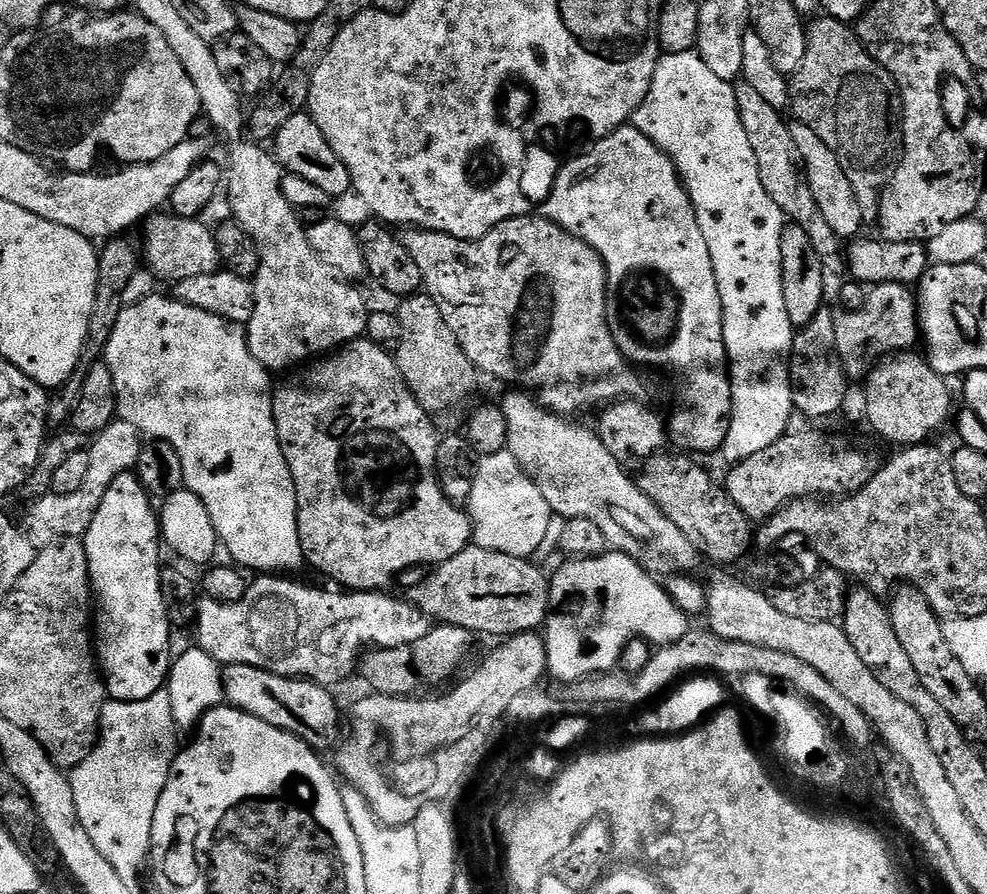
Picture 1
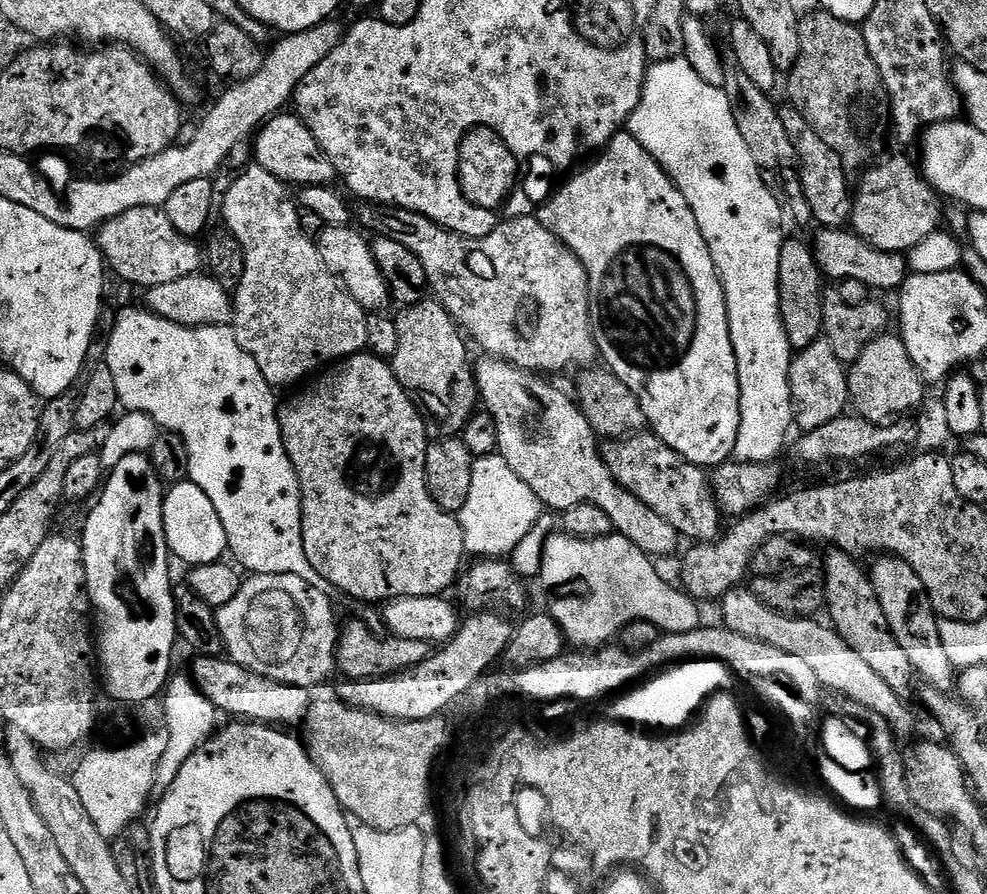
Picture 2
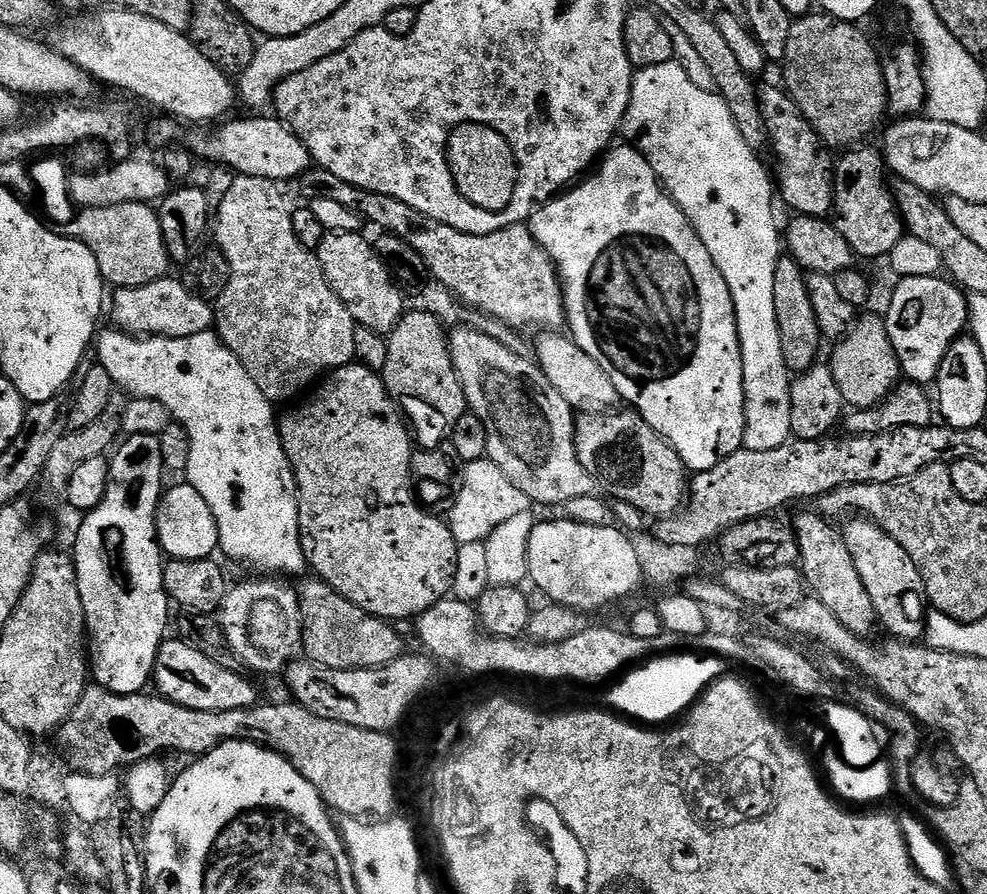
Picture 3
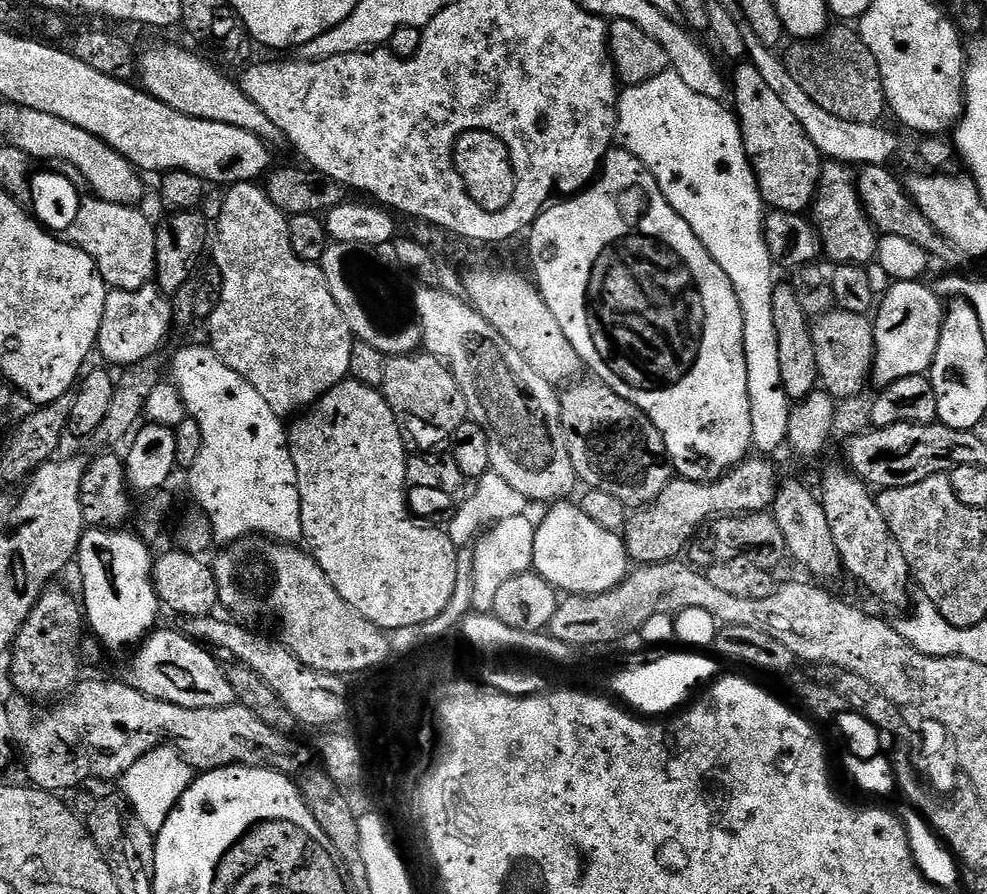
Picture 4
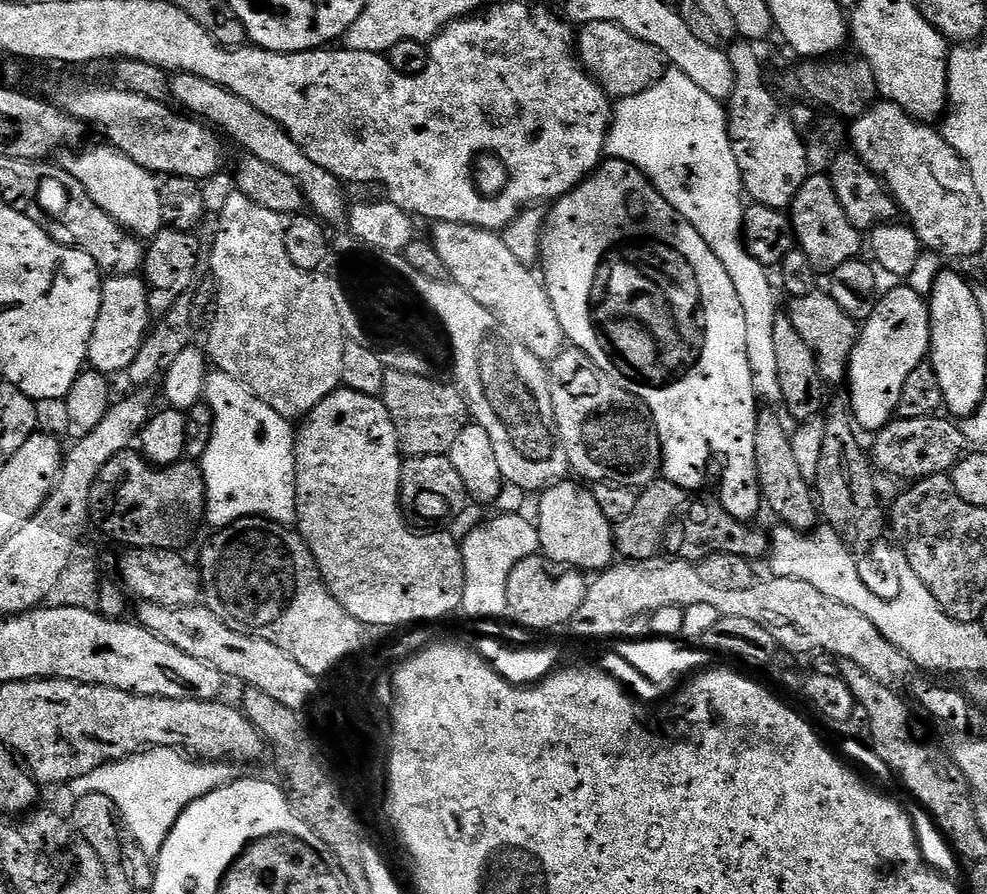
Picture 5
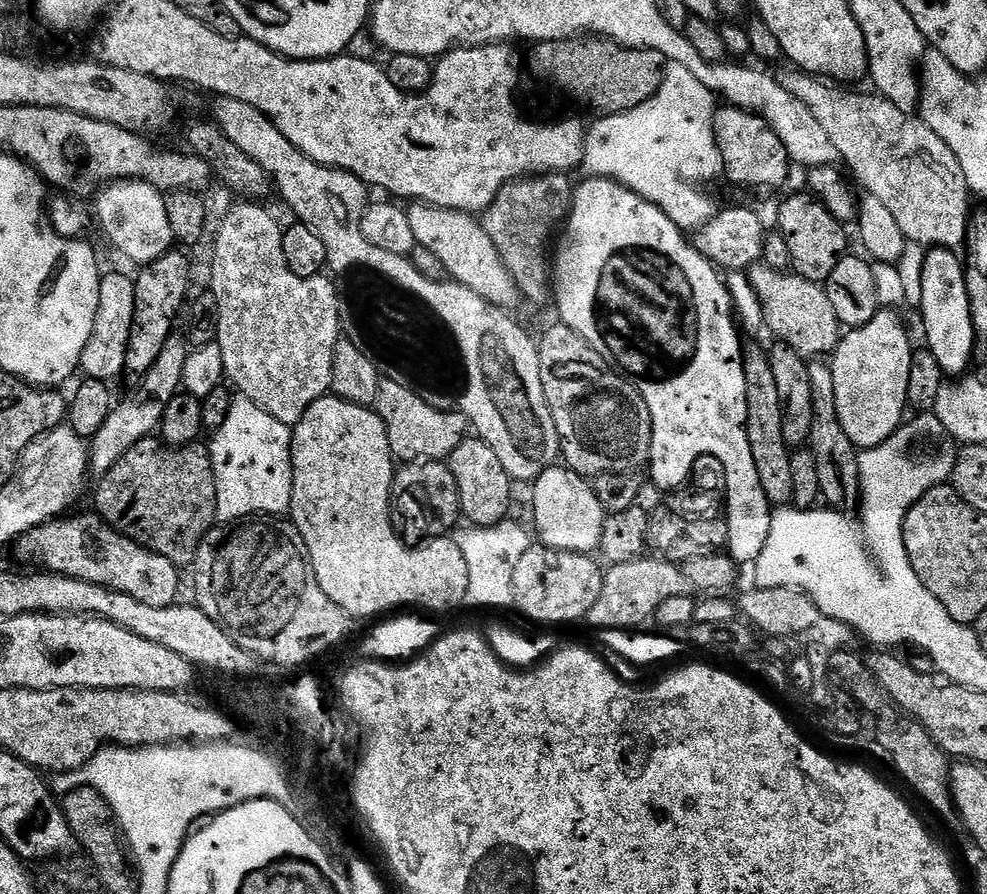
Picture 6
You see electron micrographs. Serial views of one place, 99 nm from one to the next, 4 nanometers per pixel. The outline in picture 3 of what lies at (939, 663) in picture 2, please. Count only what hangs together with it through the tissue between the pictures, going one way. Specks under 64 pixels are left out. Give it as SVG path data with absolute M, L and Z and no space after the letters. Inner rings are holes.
M852 518L847 521L848 525L843 525L842 531L846 547L850 549L850 558L854 558L854 567L858 570L858 578L862 578L866 591L870 594L870 602L874 602L874 610L876 618L881 629L885 628L889 637L903 640L905 642L920 642L926 636L926 617L930 611L930 605L924 594L924 583L922 582L922 574L918 574L918 566L914 566L914 558L910 558L910 554L906 554L906 550L902 550L902 546L898 542L894 542L894 538L890 538L890 534L886 534L886 530L882 530L873 520L867 518Z

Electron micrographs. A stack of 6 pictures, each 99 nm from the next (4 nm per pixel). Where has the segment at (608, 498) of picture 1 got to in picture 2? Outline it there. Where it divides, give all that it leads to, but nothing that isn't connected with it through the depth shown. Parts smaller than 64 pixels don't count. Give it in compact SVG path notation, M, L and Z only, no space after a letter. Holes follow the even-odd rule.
M477 359L474 364L476 391L483 411L491 414L498 426L498 455L510 466L510 470L514 470L514 474L518 474L518 478L522 478L522 482L526 482L526 486L530 486L530 490L534 490L534 494L538 494L541 505L548 510L563 510L579 504L597 504L610 517L613 529L634 542L640 551L653 558L670 555L678 543L674 526L658 518L650 506L638 502L634 494L630 494L612 477L604 461L597 434L581 412L579 403L573 397L571 400L566 393L559 392L554 385L547 384L544 381L547 379L537 373L527 372L504 360L480 359L484 360Z

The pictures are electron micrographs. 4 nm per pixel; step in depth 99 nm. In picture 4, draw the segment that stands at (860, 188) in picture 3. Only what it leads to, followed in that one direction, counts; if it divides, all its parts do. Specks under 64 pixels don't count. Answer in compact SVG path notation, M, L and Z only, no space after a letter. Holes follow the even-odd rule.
M825 159L820 165L820 184L816 188L816 198L812 202L810 219L820 235L823 255L833 265L868 266L876 259L878 229L872 225L872 219L868 217L862 206L856 189L856 178L857 173L853 165L844 164L841 160Z

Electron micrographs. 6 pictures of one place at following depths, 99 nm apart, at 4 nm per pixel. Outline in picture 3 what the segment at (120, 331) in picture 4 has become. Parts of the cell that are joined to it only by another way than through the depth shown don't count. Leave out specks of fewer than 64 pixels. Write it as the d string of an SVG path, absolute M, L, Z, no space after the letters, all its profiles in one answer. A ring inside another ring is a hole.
M165 278L162 280L155 280L154 282L150 282L149 284L143 284L142 286L134 286L133 288L121 288L115 294L116 297L111 297L110 304L116 307L116 324L115 327L117 329L123 330L133 336L169 336L170 338L190 338L194 334L202 334L203 332L213 331L214 328L214 308L211 303L199 291L193 290L191 292L190 289L187 288L186 285L183 284L180 280L172 280L173 278Z

